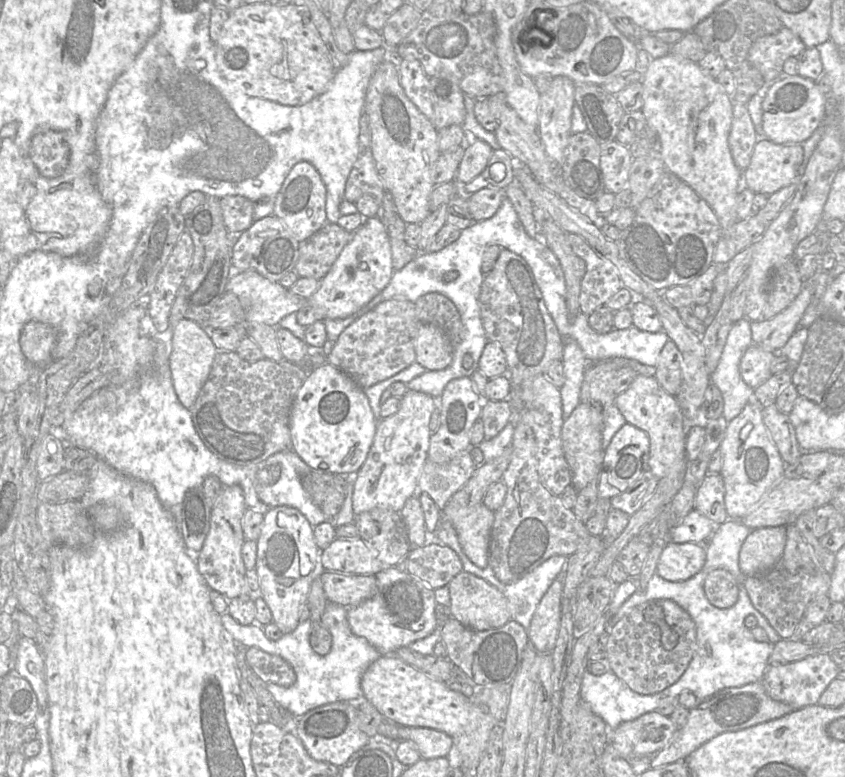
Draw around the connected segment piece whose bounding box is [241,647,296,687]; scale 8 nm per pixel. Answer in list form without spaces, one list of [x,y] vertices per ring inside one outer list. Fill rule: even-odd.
[[[241,648],[244,659],[253,672],[265,683],[273,683],[282,687],[290,687],[296,681],[291,665],[277,655],[271,655],[259,648]]]

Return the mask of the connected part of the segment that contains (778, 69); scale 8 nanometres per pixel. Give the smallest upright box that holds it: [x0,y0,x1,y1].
[748,26,805,84]

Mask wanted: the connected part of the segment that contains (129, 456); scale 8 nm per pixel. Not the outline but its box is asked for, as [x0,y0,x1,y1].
[56,341,356,527]

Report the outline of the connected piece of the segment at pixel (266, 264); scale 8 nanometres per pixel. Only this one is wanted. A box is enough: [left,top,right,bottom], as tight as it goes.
[232,214,300,282]

